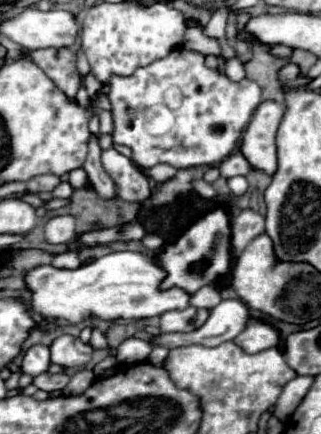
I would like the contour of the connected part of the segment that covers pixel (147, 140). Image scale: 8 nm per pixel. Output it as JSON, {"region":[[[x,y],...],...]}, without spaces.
{"region":[[[177,48],[165,58],[155,60],[145,68],[137,68],[129,78],[111,78],[111,92],[107,98],[115,120],[113,142],[129,146],[141,168],[147,170],[161,162],[175,168],[221,164],[233,152],[235,142],[241,138],[255,108],[261,104],[261,88],[253,80],[245,78],[241,82],[231,82],[217,70],[209,70],[203,60],[203,54]]]}

